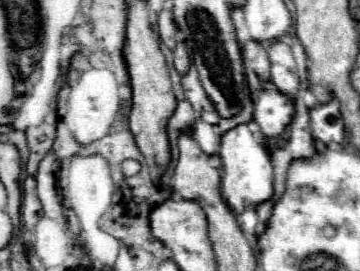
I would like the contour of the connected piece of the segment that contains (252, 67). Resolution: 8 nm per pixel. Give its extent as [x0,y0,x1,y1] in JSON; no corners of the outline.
[244,41,272,81]

